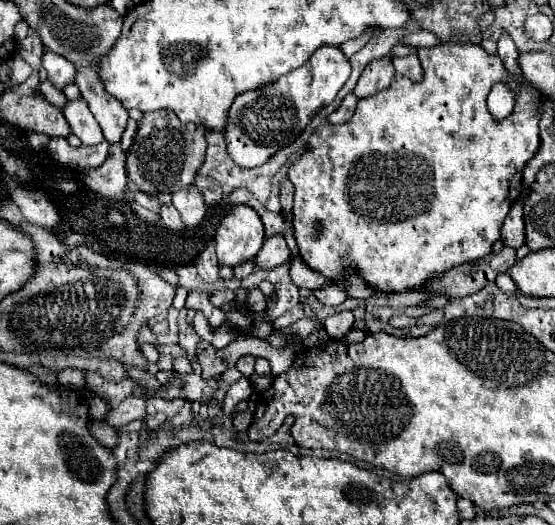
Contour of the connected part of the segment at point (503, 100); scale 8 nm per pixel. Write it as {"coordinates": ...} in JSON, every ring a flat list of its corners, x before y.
{"coordinates":[[502,82,494,84,492,92,488,94,488,108,492,110,494,118,506,118,514,110,514,92]]}

